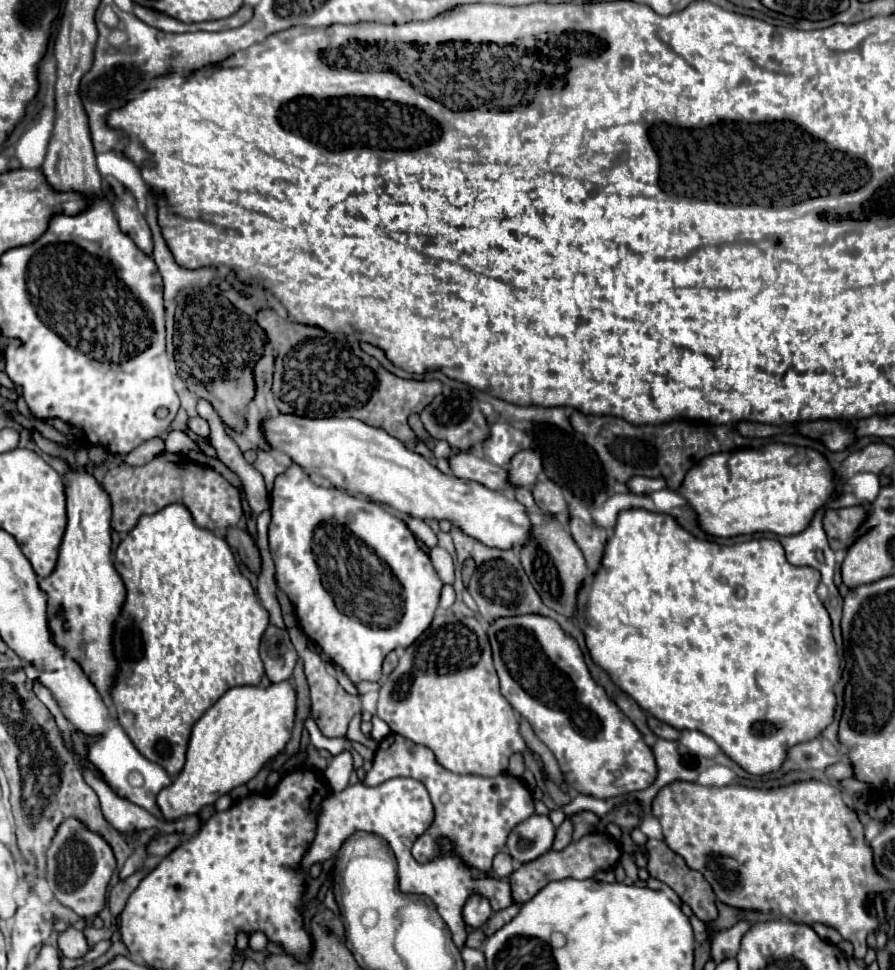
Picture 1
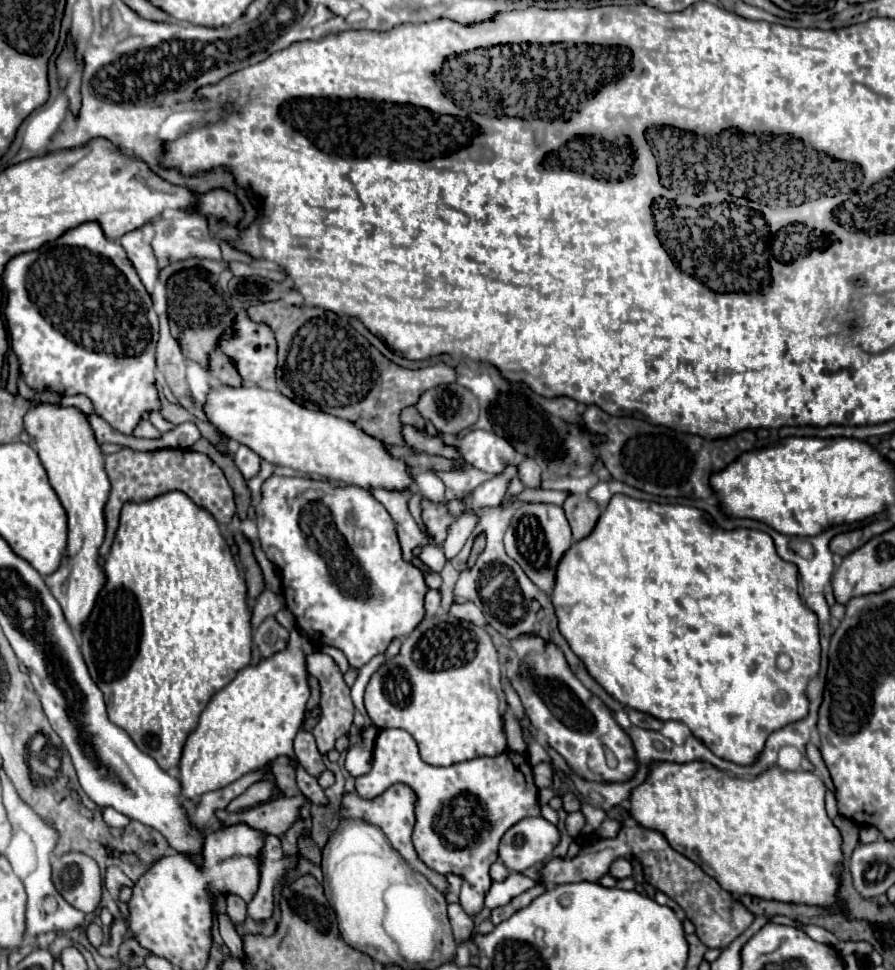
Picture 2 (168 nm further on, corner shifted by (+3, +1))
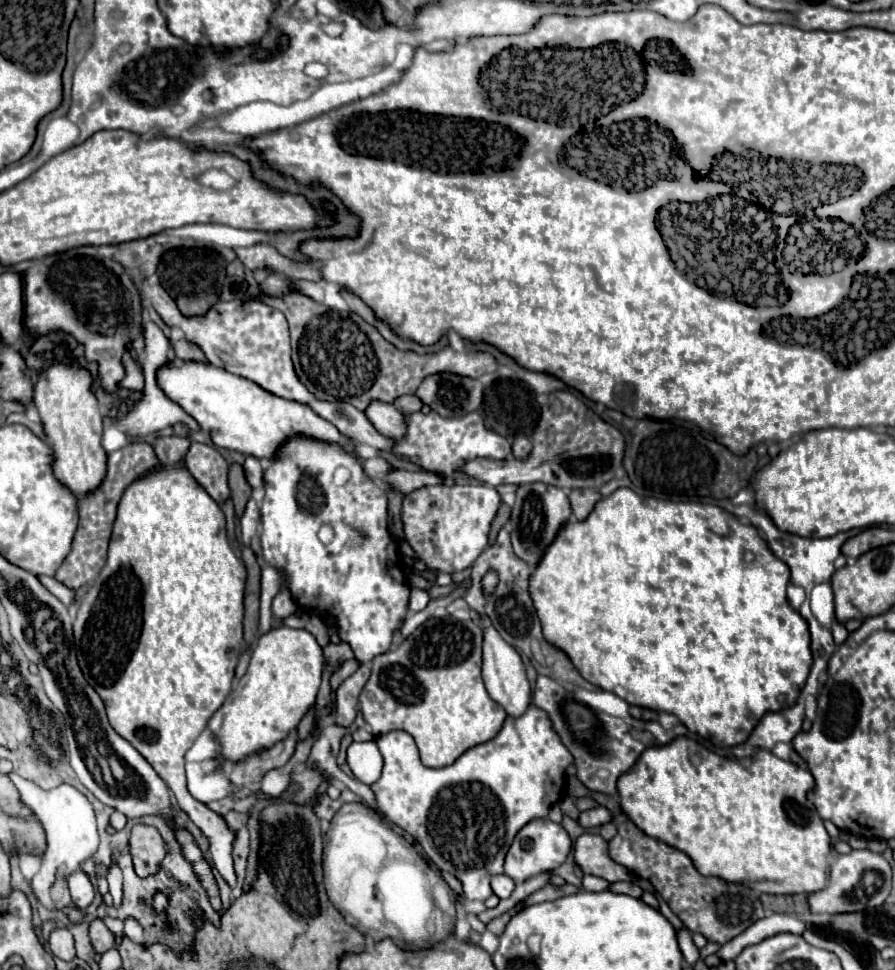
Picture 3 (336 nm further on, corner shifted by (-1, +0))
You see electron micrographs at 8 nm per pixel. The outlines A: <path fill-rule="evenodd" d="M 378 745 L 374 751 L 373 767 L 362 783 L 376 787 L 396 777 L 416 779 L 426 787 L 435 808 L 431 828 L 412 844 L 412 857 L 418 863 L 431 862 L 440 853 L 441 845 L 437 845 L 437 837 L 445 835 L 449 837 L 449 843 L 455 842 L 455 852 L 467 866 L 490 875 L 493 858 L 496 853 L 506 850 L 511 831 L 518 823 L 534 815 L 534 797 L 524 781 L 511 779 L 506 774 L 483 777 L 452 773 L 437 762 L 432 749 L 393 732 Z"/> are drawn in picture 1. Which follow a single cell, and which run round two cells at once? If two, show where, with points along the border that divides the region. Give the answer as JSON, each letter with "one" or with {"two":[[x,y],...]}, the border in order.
{"A":"one"}

